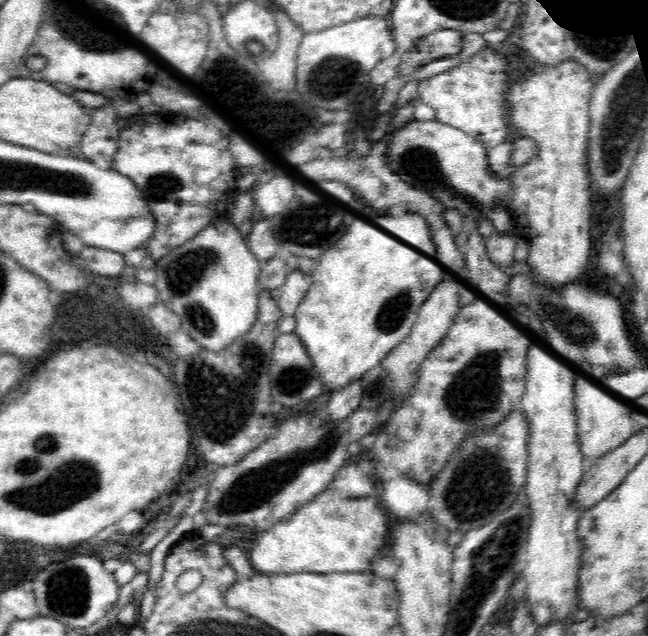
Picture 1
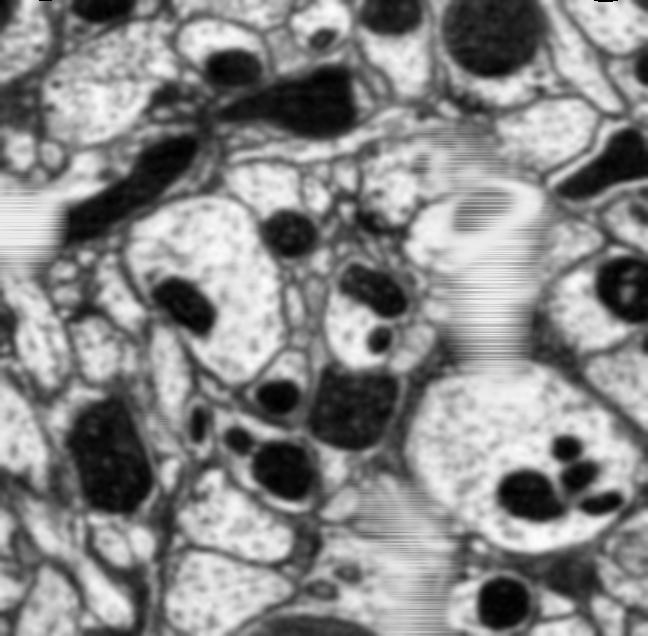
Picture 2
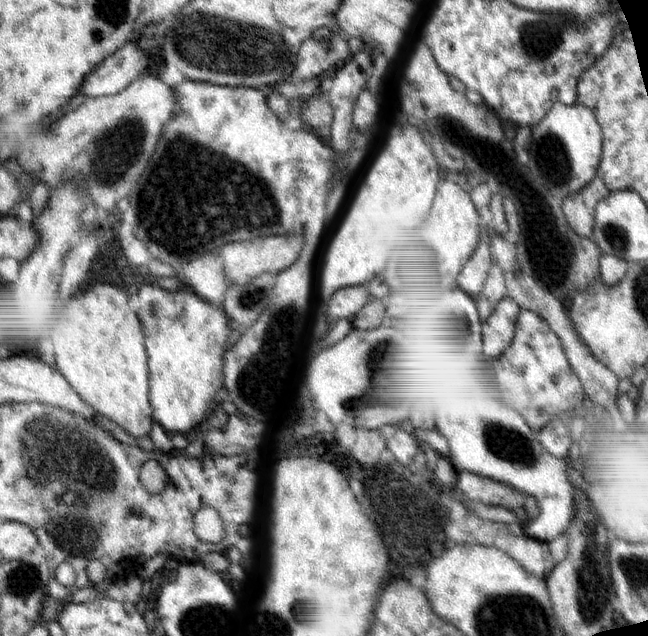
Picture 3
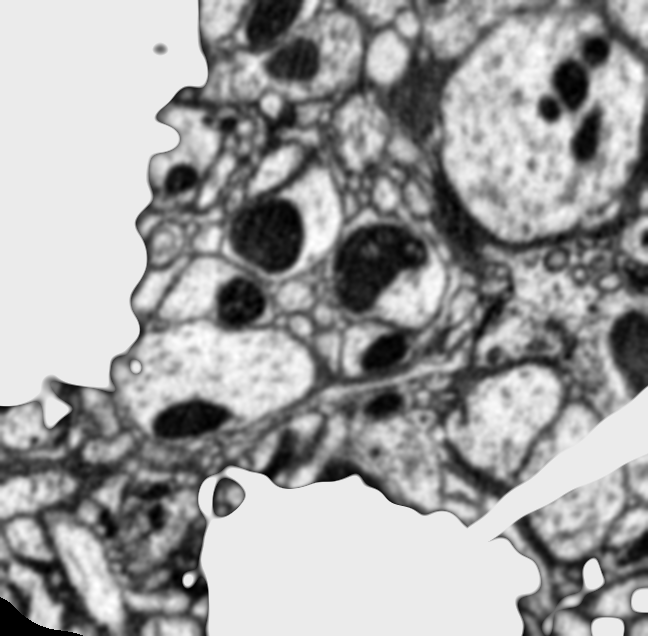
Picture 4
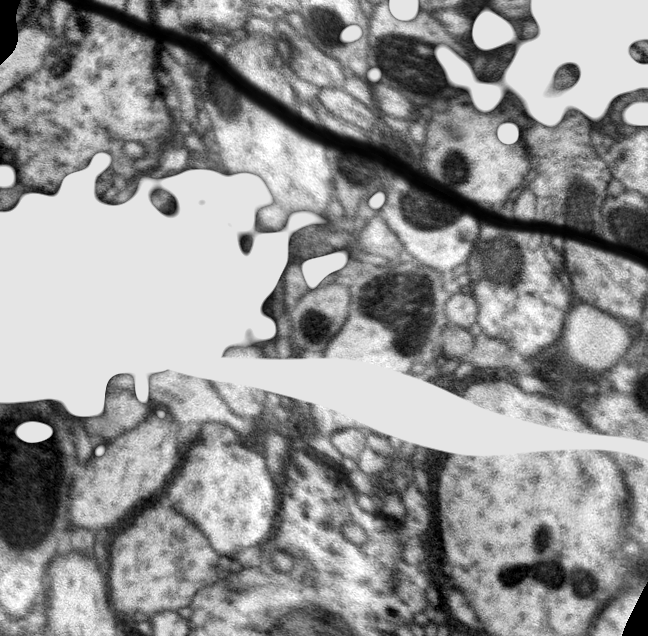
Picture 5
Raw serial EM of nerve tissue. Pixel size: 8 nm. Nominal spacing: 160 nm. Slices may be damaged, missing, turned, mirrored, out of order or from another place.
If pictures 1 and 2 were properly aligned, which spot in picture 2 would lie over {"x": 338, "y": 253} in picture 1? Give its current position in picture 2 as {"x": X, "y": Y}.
{"x": 269, "y": 253}

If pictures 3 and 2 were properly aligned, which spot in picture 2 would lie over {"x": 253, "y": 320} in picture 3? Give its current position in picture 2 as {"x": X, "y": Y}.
{"x": 219, "y": 453}

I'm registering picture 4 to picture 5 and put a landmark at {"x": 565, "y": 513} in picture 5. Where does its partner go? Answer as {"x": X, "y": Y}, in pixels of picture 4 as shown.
{"x": 534, "y": 78}

